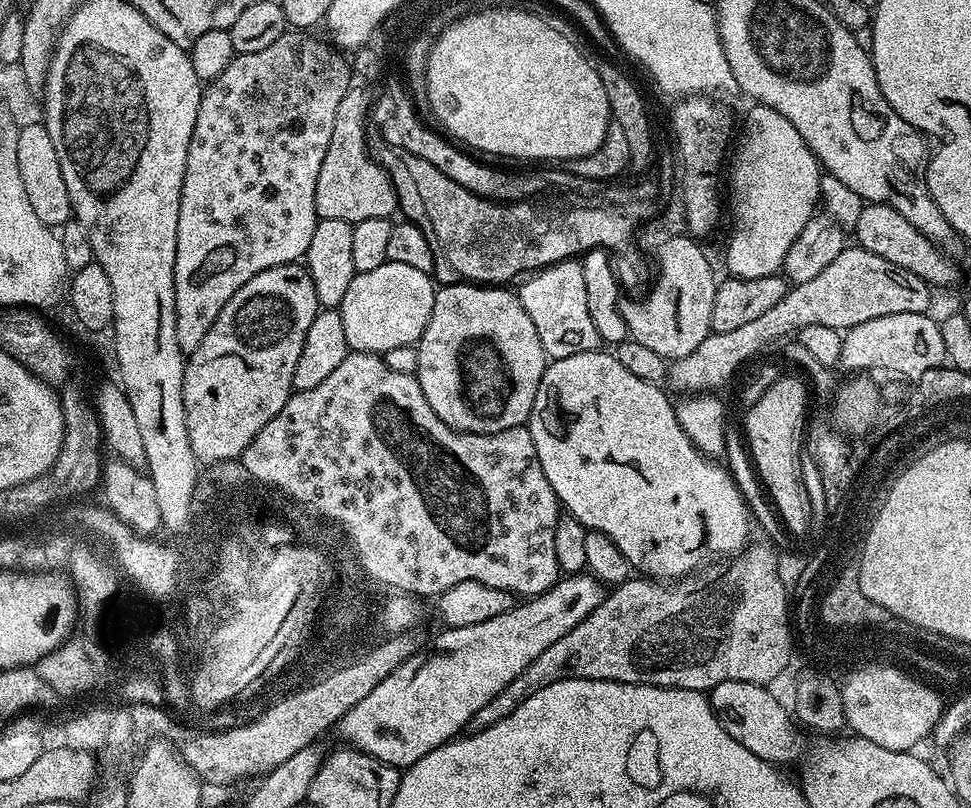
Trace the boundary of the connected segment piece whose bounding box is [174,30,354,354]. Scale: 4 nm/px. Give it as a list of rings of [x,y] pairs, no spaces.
[[[285,30],[282,38],[277,38],[266,50],[257,50],[254,54],[237,54],[233,56],[230,66],[218,74],[218,78],[207,81],[200,93],[198,118],[194,122],[194,134],[190,134],[190,150],[186,150],[186,178],[182,178],[182,198],[178,206],[178,246],[174,254],[174,310],[178,326],[178,346],[186,354],[198,350],[202,338],[214,326],[222,308],[254,274],[270,270],[274,266],[295,264],[308,255],[310,237],[314,235],[314,226],[318,219],[316,214],[316,191],[318,174],[322,171],[322,161],[326,150],[330,150],[330,134],[334,134],[334,118],[338,115],[338,105],[346,98],[348,89],[353,87],[354,73],[339,47],[333,46],[327,39],[319,40],[308,30]]]

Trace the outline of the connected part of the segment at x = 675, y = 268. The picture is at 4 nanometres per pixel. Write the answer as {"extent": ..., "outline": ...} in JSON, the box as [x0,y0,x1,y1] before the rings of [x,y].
{"extent":[620,235,718,362],"outline":[[[683,235],[672,236],[661,246],[660,269],[657,272],[655,269],[656,281],[652,289],[641,300],[624,298],[620,302],[620,313],[626,318],[629,337],[662,354],[662,358],[669,362],[694,354],[712,332],[714,294],[718,283],[718,275],[707,254],[696,245],[699,243],[691,235]]]}

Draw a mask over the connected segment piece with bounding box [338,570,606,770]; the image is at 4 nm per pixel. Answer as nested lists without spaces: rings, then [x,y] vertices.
[[[583,570],[575,575],[561,575],[550,590],[517,603],[509,612],[486,618],[486,622],[461,628],[445,627],[440,630],[444,632],[438,633],[433,640],[431,637],[427,647],[415,656],[408,657],[402,666],[398,666],[398,670],[394,670],[394,674],[390,674],[390,678],[378,682],[378,686],[374,686],[374,690],[370,690],[370,694],[358,702],[358,706],[344,715],[338,725],[343,743],[367,756],[378,758],[391,768],[409,768],[418,762],[418,758],[426,758],[430,750],[442,746],[448,740],[457,739],[471,725],[474,714],[486,706],[486,702],[502,694],[502,690],[506,690],[506,686],[510,686],[510,682],[514,682],[514,678],[518,678],[518,674],[522,674],[522,670],[526,670],[526,666],[530,666],[530,662],[534,662],[534,658],[538,658],[546,646],[558,642],[562,634],[570,634],[578,622],[594,614],[605,595],[605,585]]]

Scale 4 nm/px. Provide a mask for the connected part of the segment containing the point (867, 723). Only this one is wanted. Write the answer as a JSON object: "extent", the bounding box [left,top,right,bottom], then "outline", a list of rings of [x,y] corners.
{"extent":[839,662,946,751],"outline":[[[872,662],[858,666],[839,685],[845,725],[853,728],[855,735],[869,740],[886,750],[913,751],[923,740],[931,737],[938,718],[944,712],[946,700],[934,689],[896,668],[883,668],[884,664]]]}

